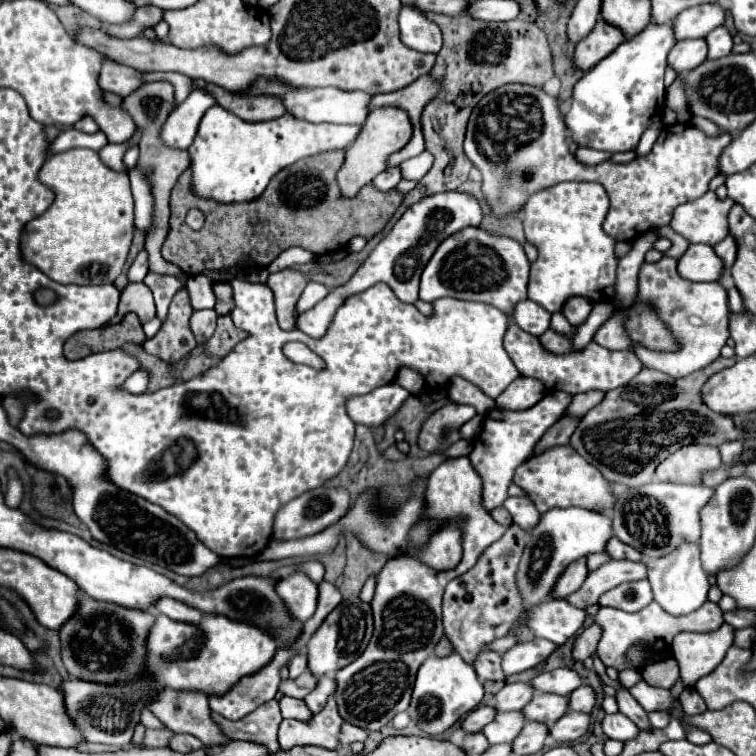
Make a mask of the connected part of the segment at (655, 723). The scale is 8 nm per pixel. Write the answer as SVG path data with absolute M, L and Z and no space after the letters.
M650 711L650 713L648 713L648 719L650 719L652 727L664 729L664 727L670 723L670 713L668 713L668 711Z

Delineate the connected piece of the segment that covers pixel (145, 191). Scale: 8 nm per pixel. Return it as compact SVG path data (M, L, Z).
M138 167L130 169L130 183L132 183L132 195L134 195L134 223L138 229L144 233L150 227L152 219L152 193L150 193L150 183L144 179L142 171Z

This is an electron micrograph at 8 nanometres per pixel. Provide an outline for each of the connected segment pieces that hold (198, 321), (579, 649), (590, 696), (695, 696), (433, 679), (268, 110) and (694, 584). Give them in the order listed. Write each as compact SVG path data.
M204 309L204 311L194 311L192 313L190 329L192 329L198 343L204 343L214 335L216 319L218 319L218 315L216 315L214 309Z
M592 623L592 625L588 625L588 627L574 639L574 649L572 649L574 661L584 661L584 659L588 659L588 657L596 651L600 633L602 633L600 627L598 627L596 623Z
M578 687L568 695L568 711L584 711L590 713L594 707L594 691L590 687Z
M684 689L678 699L684 713L689 716L700 714L707 710L705 702L695 690Z
M450 653L446 657L432 655L418 669L408 713L422 731L426 731L428 735L438 735L452 727L460 717L476 709L482 697L484 697L482 681L478 679L470 663L464 663L464 659L460 659L458 653Z
M206 85L206 89L218 99L218 103L226 111L234 113L236 117L240 117L244 121L268 121L268 119L276 119L286 113L284 105L276 97L266 97L266 95L240 97L240 95L232 95L226 89L216 87L216 85Z
M684 543L684 547L676 547L672 555L664 555L648 563L648 581L654 591L654 601L660 603L664 611L670 615L688 615L702 607L708 597L708 575L700 563L700 547L698 543Z

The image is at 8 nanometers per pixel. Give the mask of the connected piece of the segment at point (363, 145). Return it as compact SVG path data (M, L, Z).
M382 107L382 109L370 111L368 119L364 121L364 125L360 129L360 135L356 137L356 141L350 147L346 147L344 163L336 175L340 193L344 197L354 197L360 191L360 187L370 183L380 171L386 169L388 155L402 149L410 137L412 137L412 125L410 125L408 115L402 109Z

